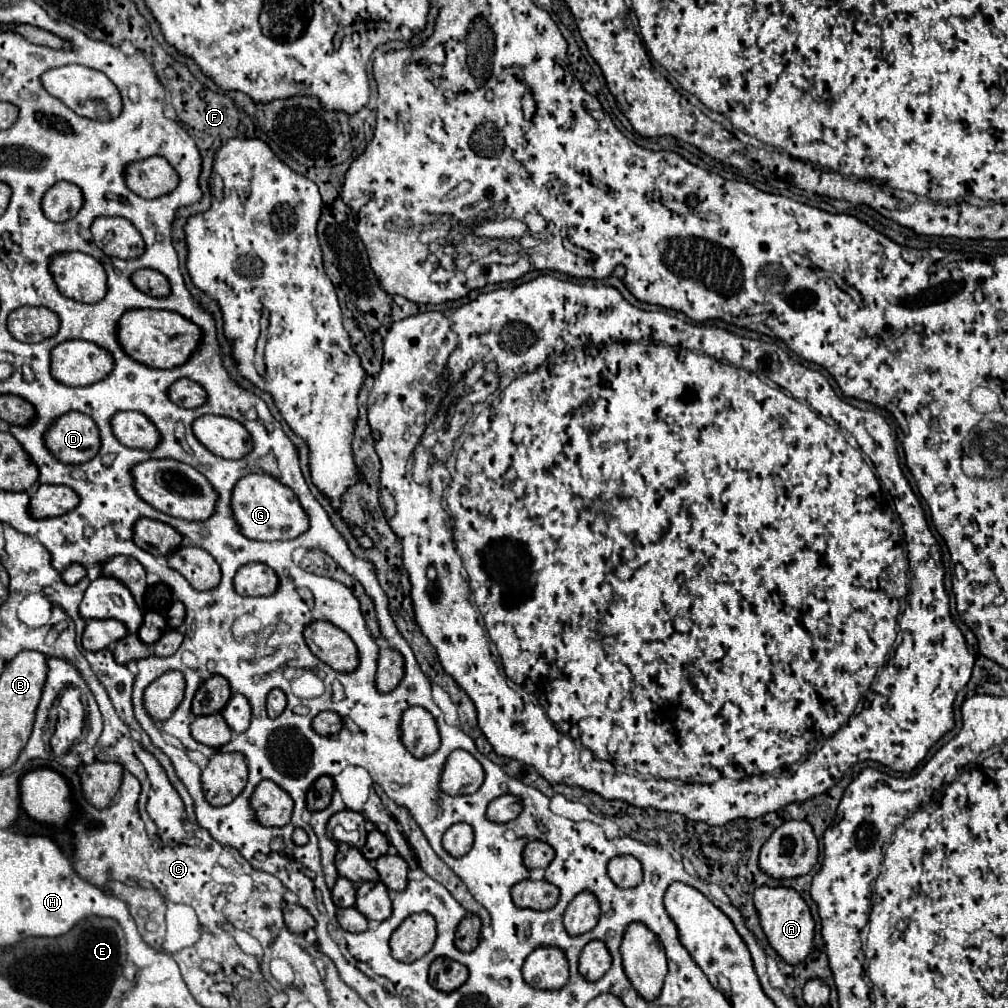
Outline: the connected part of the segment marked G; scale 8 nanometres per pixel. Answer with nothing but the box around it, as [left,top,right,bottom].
[233,473,309,541]

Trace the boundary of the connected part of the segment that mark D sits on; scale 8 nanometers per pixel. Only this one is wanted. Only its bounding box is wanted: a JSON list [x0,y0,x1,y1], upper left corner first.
[45,413,101,465]

